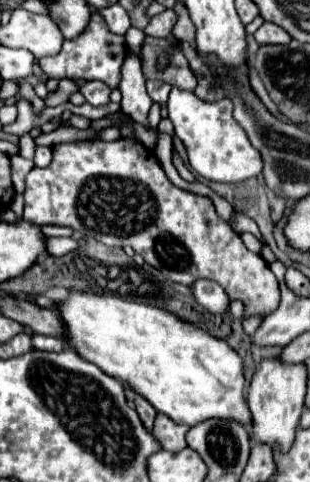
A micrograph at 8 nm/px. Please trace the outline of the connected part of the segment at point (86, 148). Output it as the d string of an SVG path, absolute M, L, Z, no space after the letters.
M121 137L121 139L111 141L111 143L81 141L81 143L61 143L61 145L53 147L53 161L51 161L51 165L45 167L45 169L33 167L33 169L27 173L27 177L25 177L25 215L23 215L23 217L25 217L29 223L35 223L35 225L63 225L63 227L71 227L71 229L75 229L75 231L87 235L87 237L93 237L93 239L97 239L97 241L103 241L103 243L109 245L109 247L125 247L125 245L129 245L129 247L135 249L135 253L141 253L143 259L145 259L149 265L153 265L155 269L159 269L167 279L171 279L171 281L175 281L175 283L191 285L191 283L197 281L197 279L215 279L215 281L225 289L225 293L227 293L231 299L239 299L239 301L245 305L245 319L249 319L249 317L253 317L253 315L257 315L257 317L267 317L269 313L273 313L273 311L279 307L279 283L277 283L275 275L271 273L269 265L265 263L265 259L259 257L259 255L255 255L255 253L251 253L251 251L243 245L239 233L235 233L235 231L229 227L229 223L223 221L223 219L217 215L217 211L215 211L211 199L201 197L201 195L193 195L193 193L189 193L189 191L183 191L183 189L175 187L175 185L167 179L165 171L161 169L161 165L159 165L155 153L153 153L151 149L147 149L143 143L139 143L135 137L127 137L127 139Z

